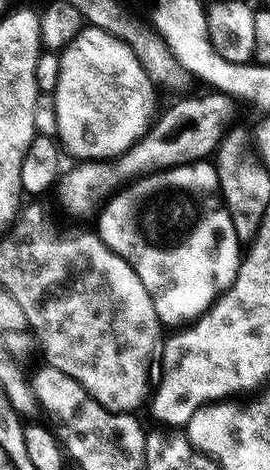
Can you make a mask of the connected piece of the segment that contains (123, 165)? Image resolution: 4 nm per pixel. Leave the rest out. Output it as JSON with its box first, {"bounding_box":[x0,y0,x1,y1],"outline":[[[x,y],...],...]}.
{"bounding_box":[56,116,222,208],"outline":[[[214,116],[214,120],[210,120],[210,124],[202,124],[202,128],[198,128],[198,124],[194,124],[194,128],[186,128],[190,136],[186,136],[186,132],[182,132],[182,136],[162,136],[157,130],[151,131],[149,135],[132,145],[120,156],[109,160],[87,160],[75,163],[73,165],[75,168],[61,177],[56,190],[62,193],[65,202],[70,207],[86,208],[93,200],[101,201],[117,193],[135,178],[173,168],[175,164],[206,160],[209,152],[211,155],[217,149],[218,143],[222,141],[222,133],[218,131],[218,127],[218,116]]]}

